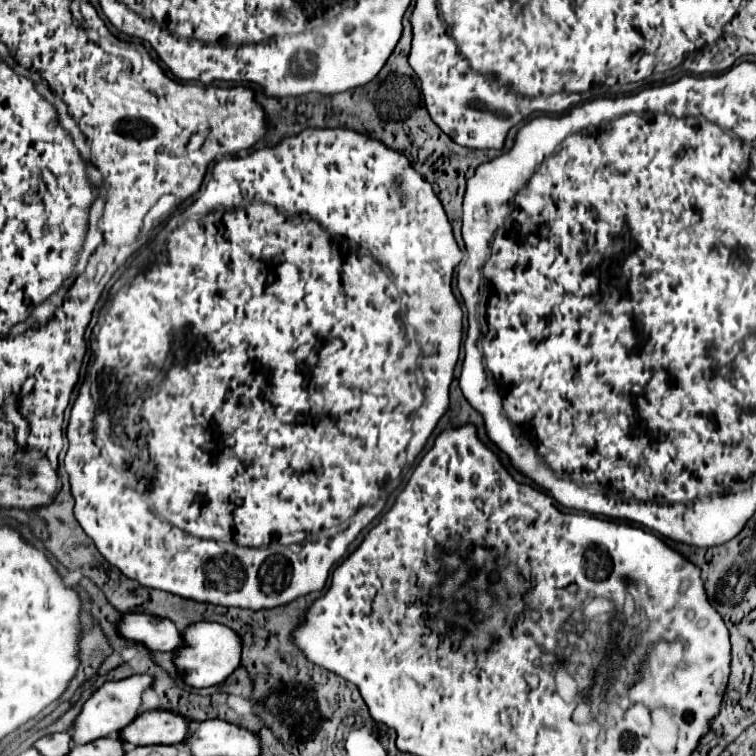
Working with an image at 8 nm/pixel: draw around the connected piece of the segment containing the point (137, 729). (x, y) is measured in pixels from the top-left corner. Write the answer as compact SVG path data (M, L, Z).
M167 710L143 712L123 728L121 738L135 746L145 744L183 744L191 732L191 722L185 716Z

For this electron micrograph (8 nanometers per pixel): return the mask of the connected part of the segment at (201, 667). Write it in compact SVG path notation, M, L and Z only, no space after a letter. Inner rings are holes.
M199 622L199 624L187 626L183 630L183 638L187 646L175 652L177 656L175 664L179 666L179 670L185 672L185 680L189 686L193 688L219 686L223 684L223 680L227 680L227 676L231 676L231 672L239 668L243 640L239 640L237 632L233 632L231 628L215 622Z

